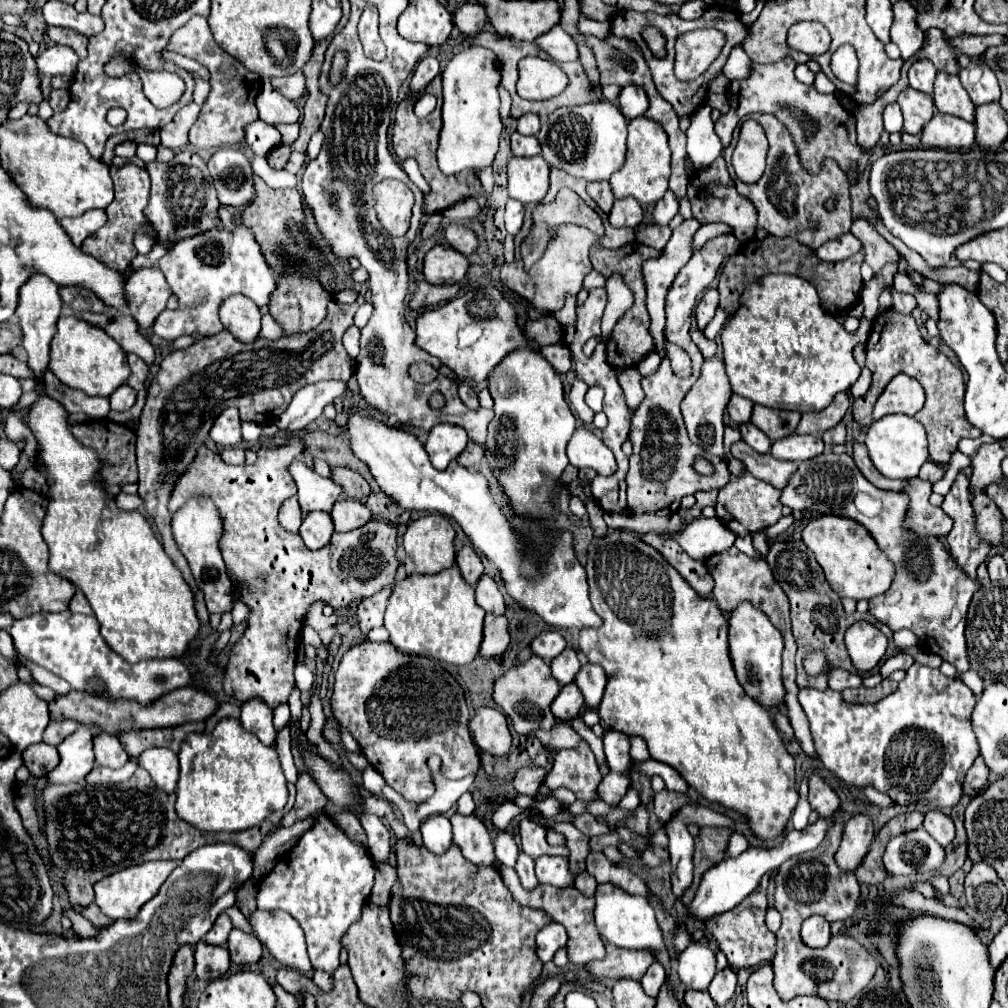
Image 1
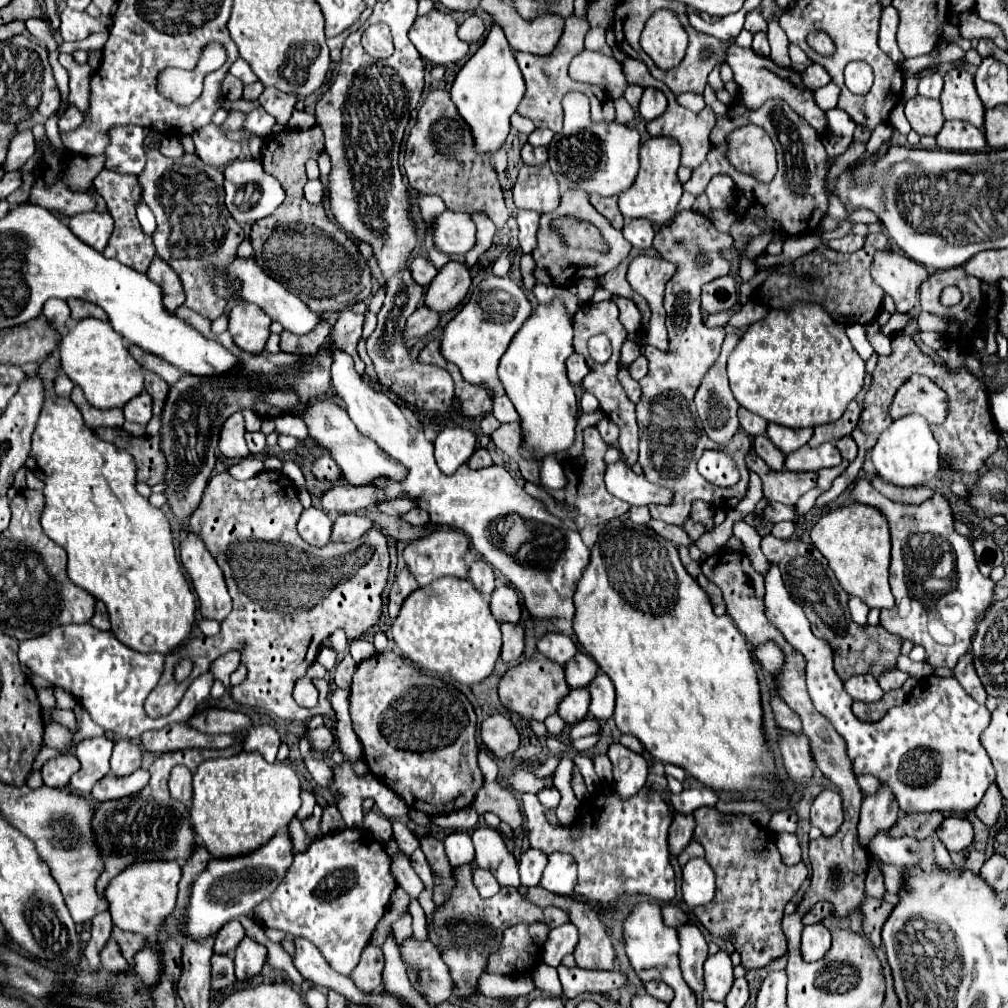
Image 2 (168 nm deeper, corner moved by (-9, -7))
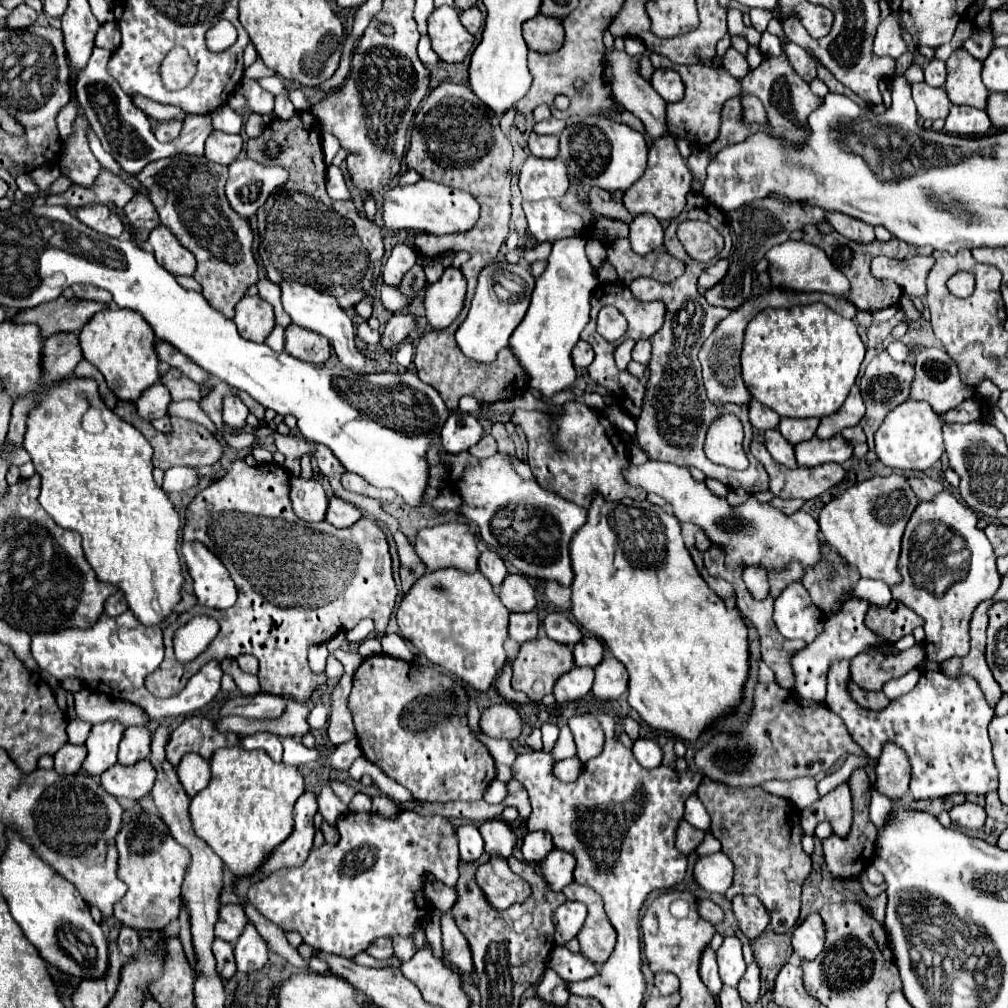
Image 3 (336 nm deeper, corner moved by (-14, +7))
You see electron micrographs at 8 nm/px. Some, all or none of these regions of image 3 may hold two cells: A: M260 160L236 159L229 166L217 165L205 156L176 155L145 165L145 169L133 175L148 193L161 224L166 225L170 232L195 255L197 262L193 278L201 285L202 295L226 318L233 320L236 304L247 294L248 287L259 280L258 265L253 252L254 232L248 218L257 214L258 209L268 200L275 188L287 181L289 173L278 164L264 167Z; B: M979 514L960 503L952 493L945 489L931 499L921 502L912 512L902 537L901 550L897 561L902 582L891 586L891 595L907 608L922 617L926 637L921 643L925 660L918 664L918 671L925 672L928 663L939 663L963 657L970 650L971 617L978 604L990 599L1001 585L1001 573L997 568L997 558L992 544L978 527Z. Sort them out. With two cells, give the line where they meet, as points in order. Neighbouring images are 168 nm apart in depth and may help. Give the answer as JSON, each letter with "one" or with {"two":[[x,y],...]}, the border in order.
{"A":{"two":[[228,166],[228,175],[224,185],[227,203],[247,220]]},"B":"one"}

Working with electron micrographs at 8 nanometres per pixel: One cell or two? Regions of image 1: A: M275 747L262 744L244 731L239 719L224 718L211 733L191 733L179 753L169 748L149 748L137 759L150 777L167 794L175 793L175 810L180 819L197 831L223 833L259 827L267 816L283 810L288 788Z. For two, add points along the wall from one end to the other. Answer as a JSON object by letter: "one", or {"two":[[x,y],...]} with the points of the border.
{"A":{"two":[[177,753],[178,779],[175,792]]}}

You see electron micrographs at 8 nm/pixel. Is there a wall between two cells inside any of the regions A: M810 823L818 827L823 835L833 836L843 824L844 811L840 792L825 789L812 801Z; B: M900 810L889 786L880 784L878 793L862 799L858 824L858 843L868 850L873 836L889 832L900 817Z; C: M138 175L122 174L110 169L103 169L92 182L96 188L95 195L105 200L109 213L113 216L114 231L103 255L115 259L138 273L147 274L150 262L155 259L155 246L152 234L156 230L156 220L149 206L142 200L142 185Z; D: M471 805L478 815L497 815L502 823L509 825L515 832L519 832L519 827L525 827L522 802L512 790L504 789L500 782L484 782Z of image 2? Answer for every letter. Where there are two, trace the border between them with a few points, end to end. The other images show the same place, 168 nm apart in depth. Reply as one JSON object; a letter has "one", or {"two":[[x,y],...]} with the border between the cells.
{"A":"one","B":"one","C":{"two":[[142,200],[136,207],[135,213],[141,230],[151,237]]},"D":"one"}

